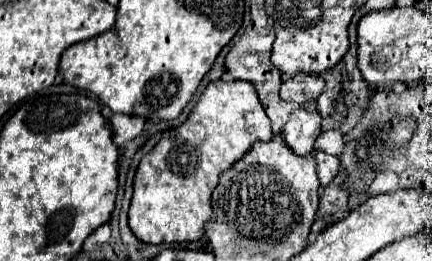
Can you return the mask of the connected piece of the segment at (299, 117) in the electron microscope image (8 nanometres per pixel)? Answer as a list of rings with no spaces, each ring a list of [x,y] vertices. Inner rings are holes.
[[[295,109],[289,117],[289,121],[283,127],[283,139],[287,145],[291,145],[293,153],[299,155],[311,155],[313,143],[317,135],[321,133],[321,117],[317,111],[307,111],[307,109]]]

